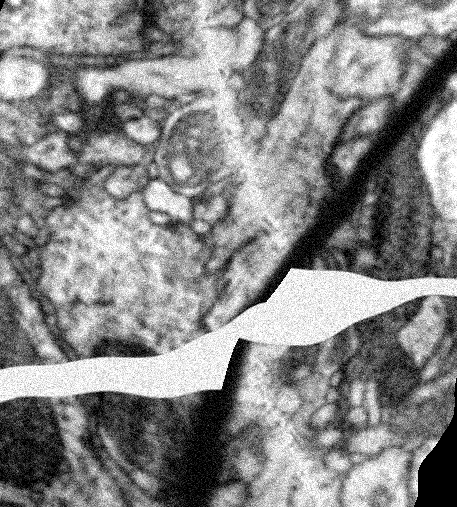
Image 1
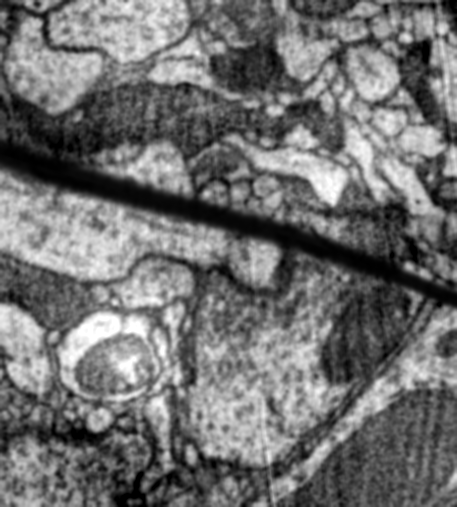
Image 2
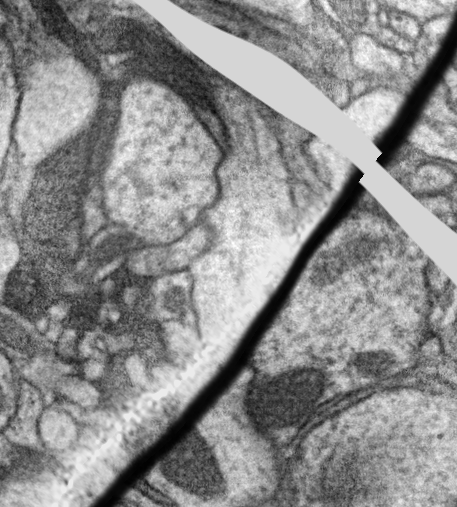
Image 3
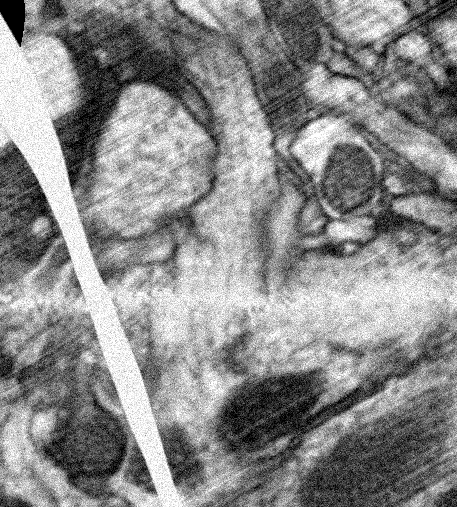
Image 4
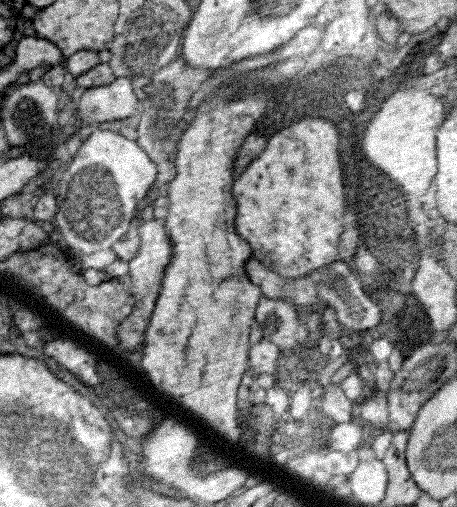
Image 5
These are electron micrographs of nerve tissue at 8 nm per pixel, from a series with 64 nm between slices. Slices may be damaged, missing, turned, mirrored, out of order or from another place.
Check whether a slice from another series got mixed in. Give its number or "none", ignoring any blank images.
none

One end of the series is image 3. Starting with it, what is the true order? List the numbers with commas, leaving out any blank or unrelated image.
3, 5, 4, 1, 2

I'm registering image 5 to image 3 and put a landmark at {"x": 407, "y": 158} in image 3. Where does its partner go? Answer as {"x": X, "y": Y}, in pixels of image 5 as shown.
{"x": 2, "y": 216}

